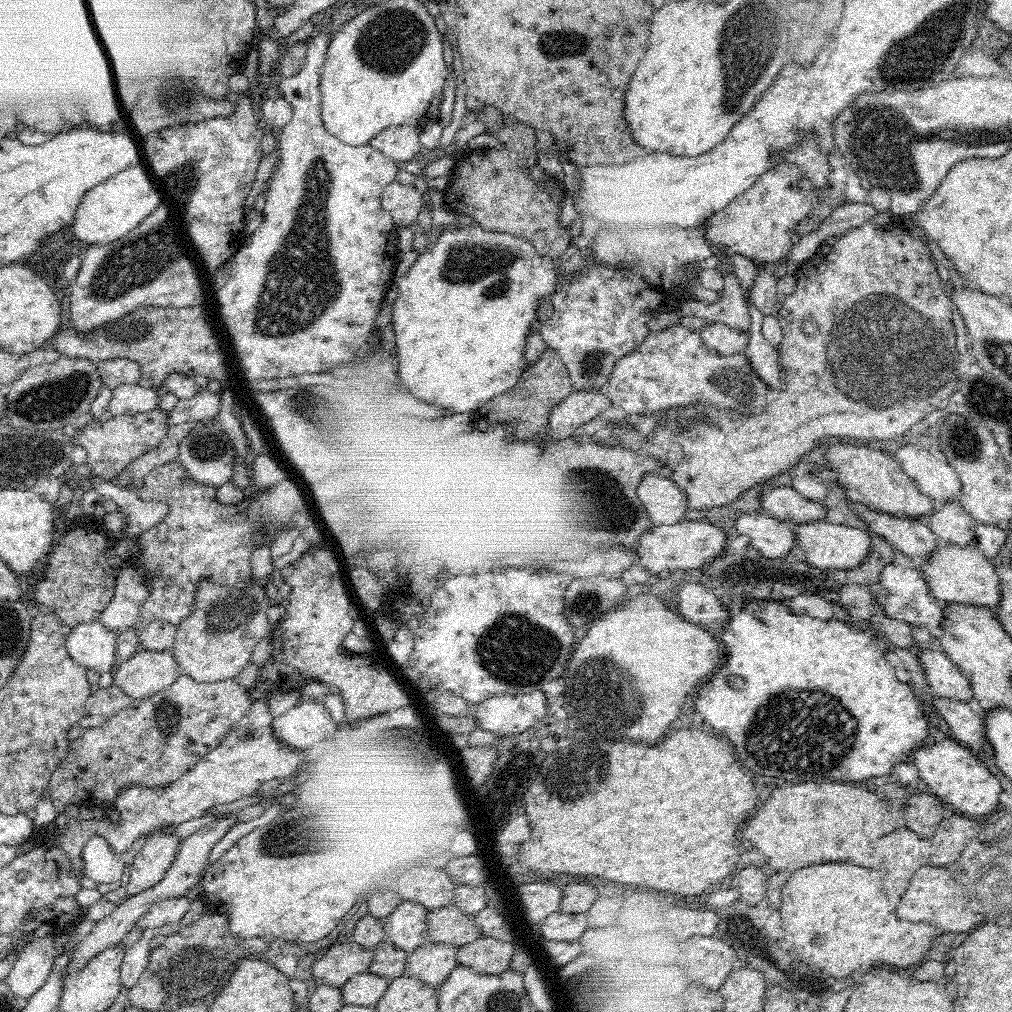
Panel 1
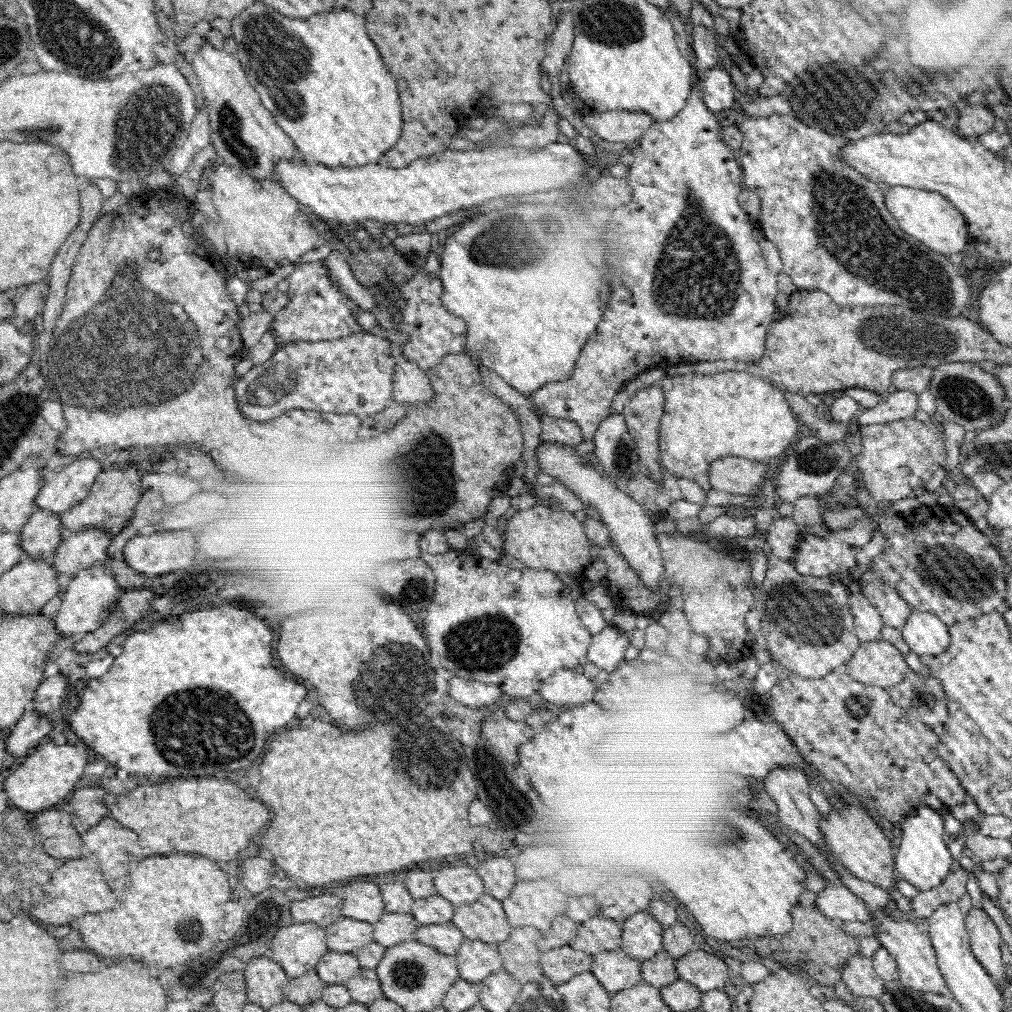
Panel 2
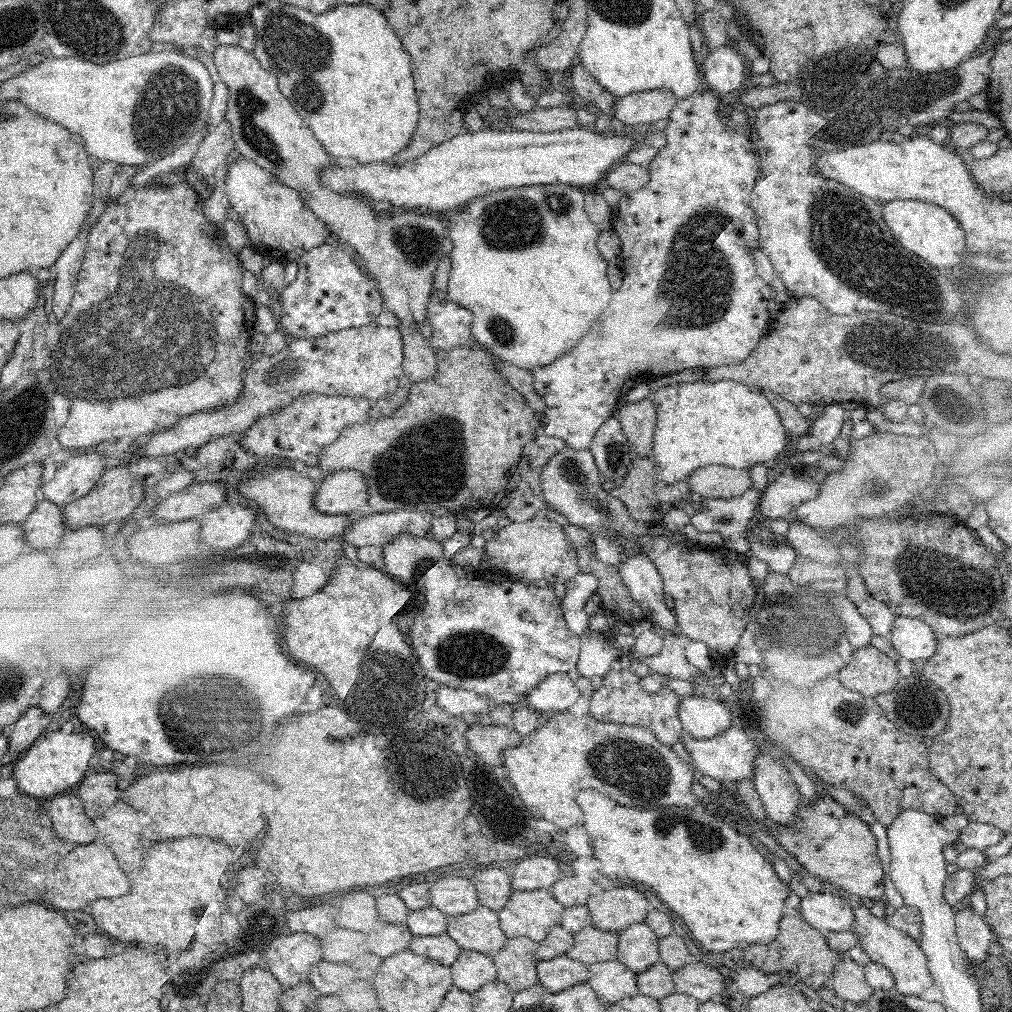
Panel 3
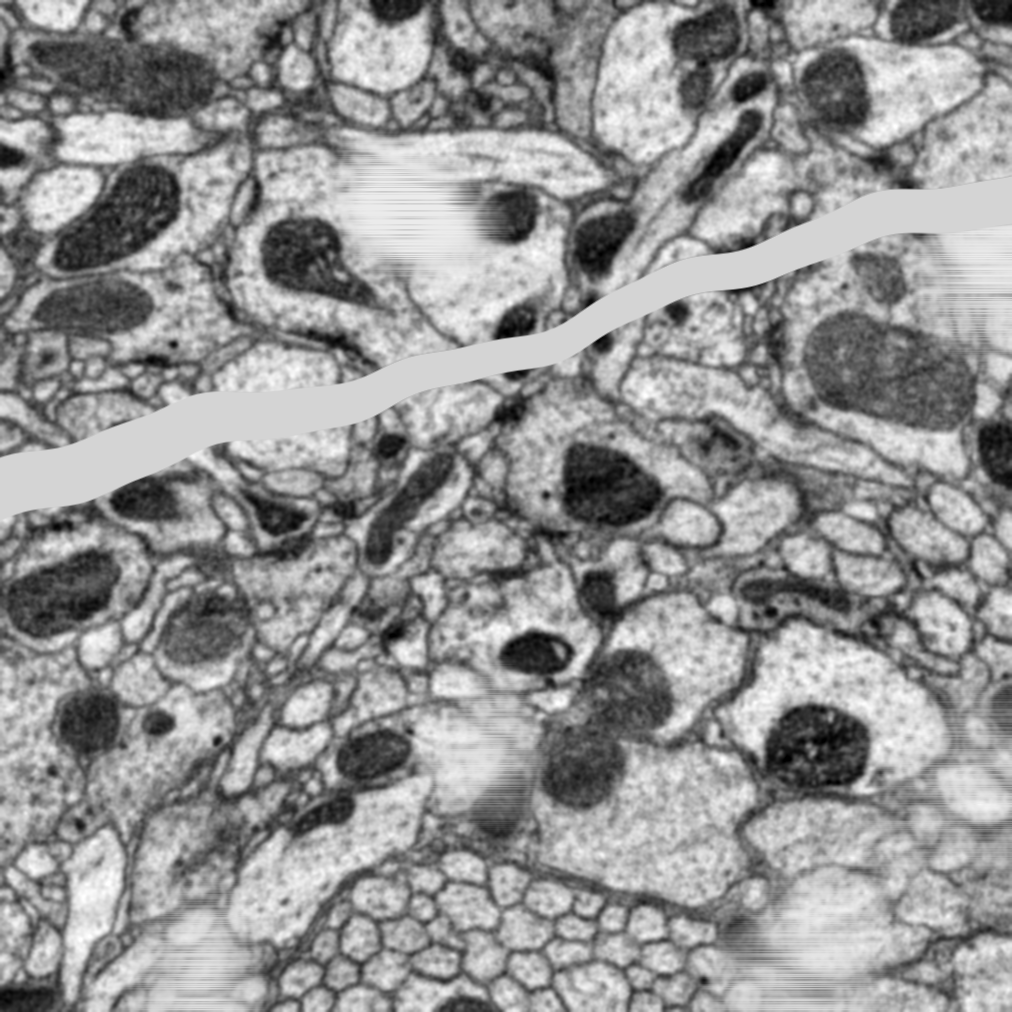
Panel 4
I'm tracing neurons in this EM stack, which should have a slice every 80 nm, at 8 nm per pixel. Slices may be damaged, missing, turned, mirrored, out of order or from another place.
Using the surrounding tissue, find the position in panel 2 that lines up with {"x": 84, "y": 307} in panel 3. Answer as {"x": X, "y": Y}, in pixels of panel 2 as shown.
{"x": 74, "y": 320}

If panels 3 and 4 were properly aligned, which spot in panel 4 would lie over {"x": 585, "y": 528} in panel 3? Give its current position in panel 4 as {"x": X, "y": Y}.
{"x": 420, "y": 529}

